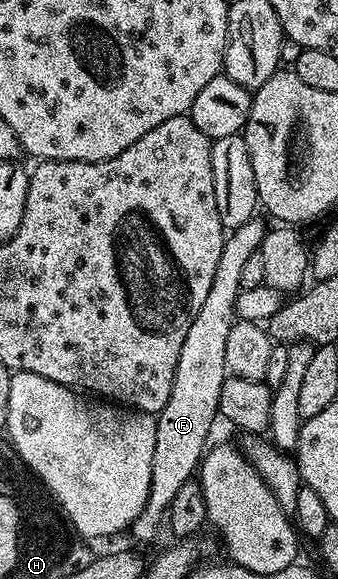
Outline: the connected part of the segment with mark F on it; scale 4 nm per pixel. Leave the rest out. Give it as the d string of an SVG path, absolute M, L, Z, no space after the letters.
M255 219L236 227L225 238L212 287L208 287L208 296L200 311L196 311L192 327L188 327L184 347L180 347L180 359L176 359L176 371L172 379L172 395L168 395L168 403L164 403L156 415L158 426L156 455L152 455L152 487L144 511L132 526L132 534L138 541L150 541L157 535L158 528L167 520L172 499L176 499L176 491L180 491L180 487L184 487L184 483L188 483L201 466L208 448L206 440L210 437L210 428L214 420L217 422L220 417L220 387L224 387L224 379L228 376L224 347L228 343L228 331L232 331L236 320L238 294L243 291L240 274L245 261L261 250L267 232L268 225L261 219Z

